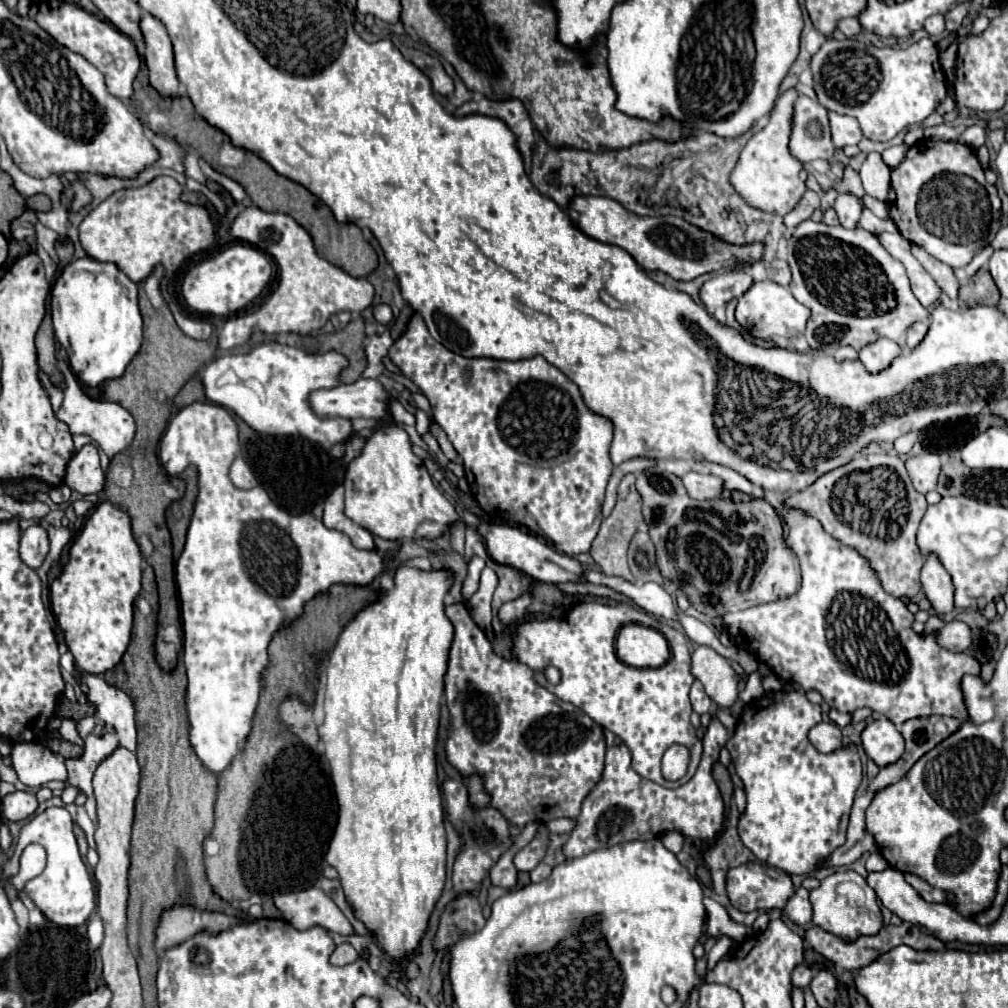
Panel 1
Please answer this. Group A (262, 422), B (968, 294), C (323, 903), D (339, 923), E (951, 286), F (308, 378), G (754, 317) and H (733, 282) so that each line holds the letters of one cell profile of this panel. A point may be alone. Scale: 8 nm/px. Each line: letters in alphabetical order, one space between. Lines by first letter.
A F
B
C D
E
G
H

